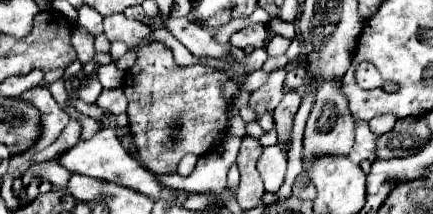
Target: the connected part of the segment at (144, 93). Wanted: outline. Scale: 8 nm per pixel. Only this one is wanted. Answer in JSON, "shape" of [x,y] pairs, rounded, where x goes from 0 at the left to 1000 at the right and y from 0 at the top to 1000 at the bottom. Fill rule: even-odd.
{"shape":[[[342,206],[342,215],[323,224],[319,280],[291,346],[286,430],[296,458],[296,561],[300,561],[300,617],[309,636],[309,673],[319,682],[328,766],[351,813],[402,813],[420,729],[430,729],[430,720],[471,729],[513,673],[513,654],[527,617],[527,467],[513,439],[513,402],[527,374],[531,364],[522,346],[513,346],[508,327],[485,318],[476,299],[411,308],[397,271],[397,243],[374,206]],[[406,561],[420,570],[420,589],[411,589],[416,673],[406,692],[383,692],[379,673],[393,664],[393,626],[402,607]]]}

